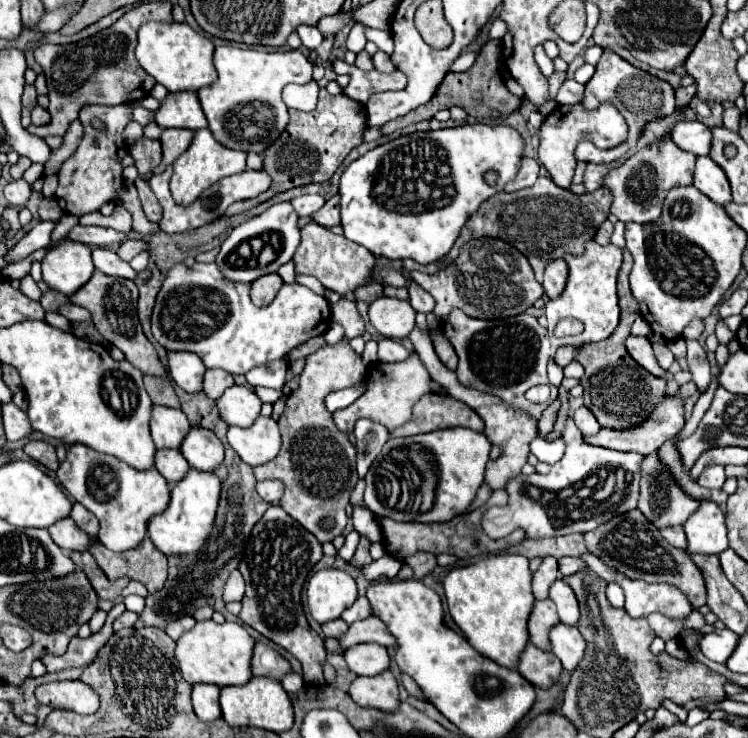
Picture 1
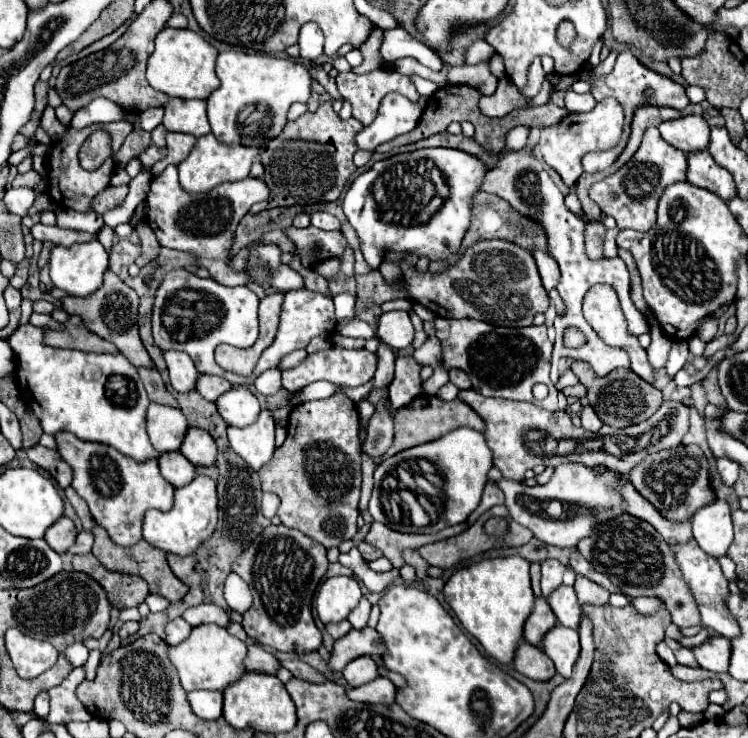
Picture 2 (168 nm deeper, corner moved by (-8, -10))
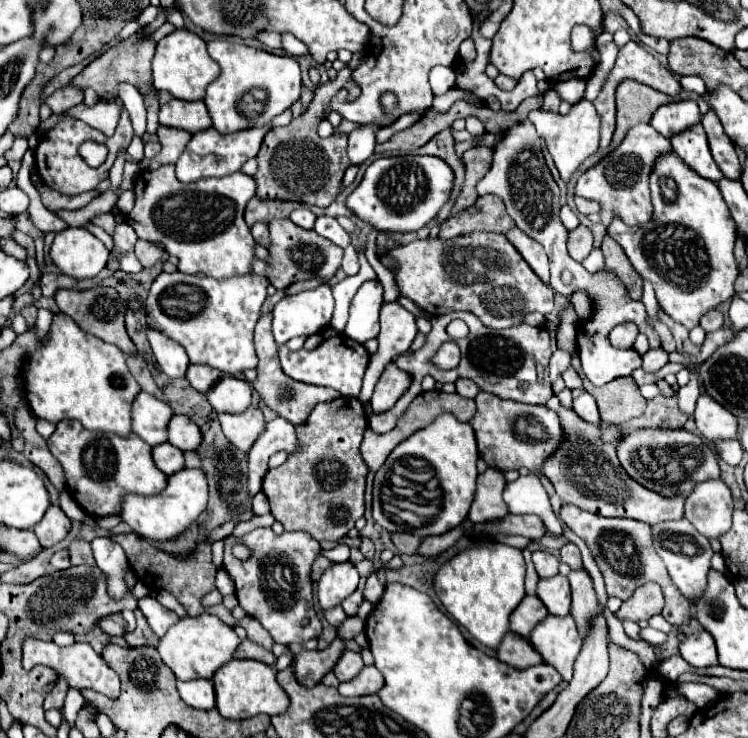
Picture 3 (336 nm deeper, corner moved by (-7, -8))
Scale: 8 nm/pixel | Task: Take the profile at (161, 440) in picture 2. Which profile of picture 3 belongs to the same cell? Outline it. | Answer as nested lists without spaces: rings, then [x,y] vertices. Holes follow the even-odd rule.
[[[139,392],[135,396],[131,408],[131,430],[143,438],[149,446],[167,442],[167,420],[173,416],[169,404],[157,400],[147,392]]]

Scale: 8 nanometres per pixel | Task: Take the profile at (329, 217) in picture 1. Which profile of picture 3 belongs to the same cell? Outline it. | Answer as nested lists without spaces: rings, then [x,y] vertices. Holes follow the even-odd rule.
[[[289,218],[269,220],[267,226],[269,226],[269,236],[271,236],[271,244],[267,248],[269,252],[267,278],[277,290],[285,290],[289,284],[299,282],[299,280],[321,278],[323,282],[329,282],[335,276],[343,258],[343,250],[339,246],[331,244],[329,240],[323,240],[315,230],[299,228]]]

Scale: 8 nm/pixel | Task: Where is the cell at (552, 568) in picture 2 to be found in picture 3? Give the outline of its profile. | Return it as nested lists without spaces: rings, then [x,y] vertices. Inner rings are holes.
[[[547,550],[533,552],[533,564],[535,564],[535,570],[541,578],[551,578],[559,572],[559,558]]]

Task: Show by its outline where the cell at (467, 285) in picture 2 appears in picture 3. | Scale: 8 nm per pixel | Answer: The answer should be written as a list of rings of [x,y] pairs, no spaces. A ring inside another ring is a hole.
[[[471,232],[465,236],[457,236],[453,240],[441,240],[441,238],[425,238],[415,240],[405,246],[393,248],[387,256],[381,258],[381,262],[391,268],[399,264],[399,270],[395,270],[395,282],[401,290],[401,296],[411,298],[421,310],[425,310],[431,316],[439,316],[443,312],[455,312],[455,310],[467,310],[473,312],[487,328],[511,328],[515,324],[523,322],[523,316],[529,312],[541,312],[549,314],[555,304],[555,292],[551,286],[543,284],[535,272],[531,272],[529,264],[511,248],[511,242],[505,238],[505,234],[495,232]]]

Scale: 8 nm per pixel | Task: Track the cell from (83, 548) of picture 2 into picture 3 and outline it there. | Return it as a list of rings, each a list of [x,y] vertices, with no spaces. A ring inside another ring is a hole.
[[[59,550],[59,552],[55,552],[49,564],[51,564],[51,568],[53,568],[53,570],[65,570],[65,568],[69,568],[71,564],[69,564],[67,550]]]

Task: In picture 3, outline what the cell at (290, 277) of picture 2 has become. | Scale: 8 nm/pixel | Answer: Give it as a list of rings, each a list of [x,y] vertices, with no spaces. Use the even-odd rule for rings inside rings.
[[[161,166],[157,170],[143,170],[135,178],[135,206],[127,214],[127,224],[135,230],[137,238],[149,242],[163,242],[171,256],[179,258],[179,272],[195,274],[205,272],[211,278],[227,278],[235,274],[251,274],[251,260],[255,258],[255,240],[249,226],[243,220],[243,212],[251,196],[255,194],[255,180],[243,172],[235,172],[223,178],[201,178],[197,182],[179,182],[173,166]]]

